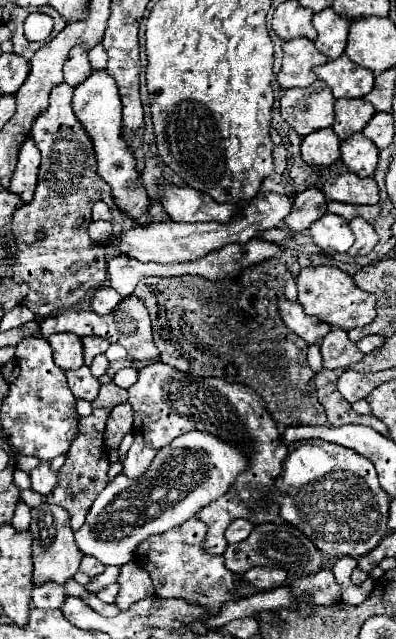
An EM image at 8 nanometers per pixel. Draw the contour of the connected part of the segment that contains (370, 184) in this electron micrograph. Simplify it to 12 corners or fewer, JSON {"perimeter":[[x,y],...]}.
{"perimeter":[[343,172],[323,184],[327,200],[377,204],[373,178]]}

